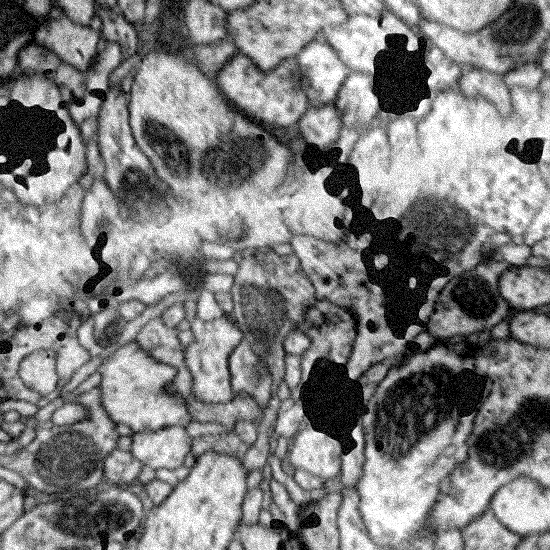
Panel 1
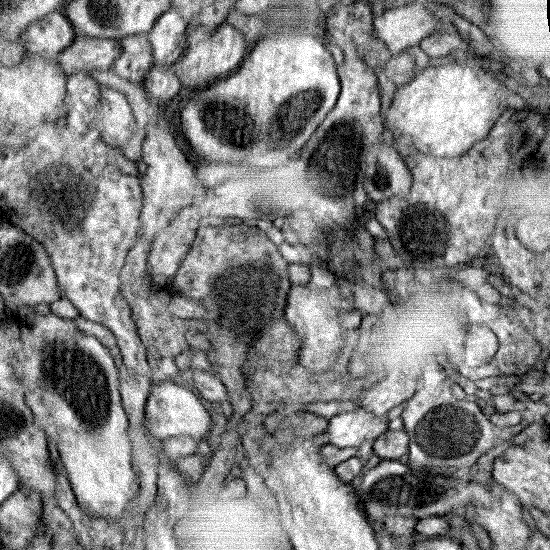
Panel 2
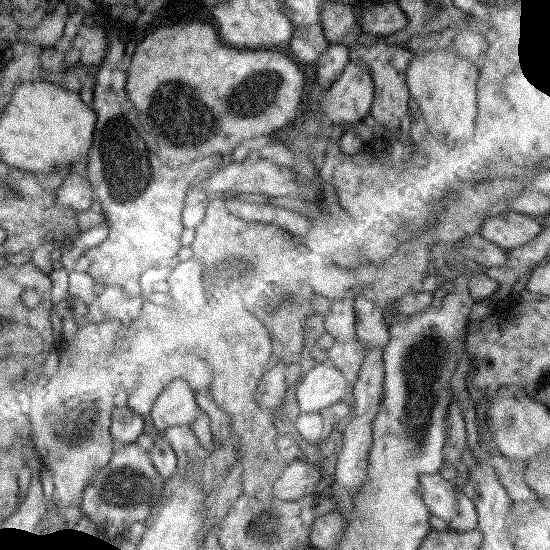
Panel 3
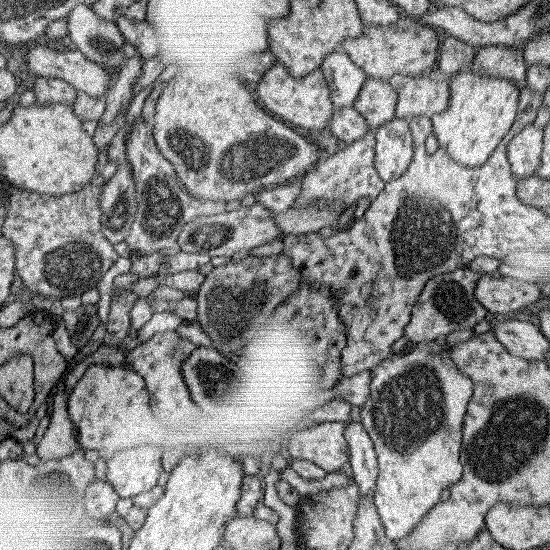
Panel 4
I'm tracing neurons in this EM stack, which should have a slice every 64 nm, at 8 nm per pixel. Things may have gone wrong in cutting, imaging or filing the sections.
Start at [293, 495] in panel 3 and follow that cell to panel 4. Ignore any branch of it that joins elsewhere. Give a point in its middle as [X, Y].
[248, 538]

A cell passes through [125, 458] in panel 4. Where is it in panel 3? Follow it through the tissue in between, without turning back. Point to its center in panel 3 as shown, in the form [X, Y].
[178, 404]

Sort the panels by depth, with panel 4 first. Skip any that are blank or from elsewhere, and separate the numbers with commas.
4, 1, 2, 3

